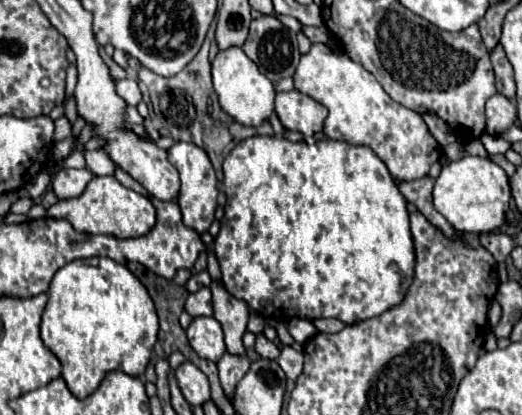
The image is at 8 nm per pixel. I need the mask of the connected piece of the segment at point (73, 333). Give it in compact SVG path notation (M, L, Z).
M107 257L71 261L53 275L47 295L49 301L41 319L41 339L59 359L63 367L61 377L77 399L89 397L111 371L123 371L131 377L141 377L145 373L153 355L153 345L157 343L159 323L147 289L125 265Z

